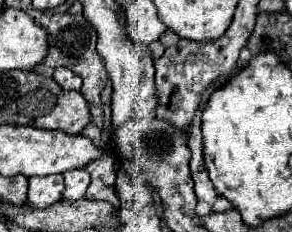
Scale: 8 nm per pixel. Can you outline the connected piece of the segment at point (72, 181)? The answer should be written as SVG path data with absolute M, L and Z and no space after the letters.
M73 169L73 171L65 171L65 191L63 191L63 199L81 199L87 191L89 185L89 173L85 169Z

